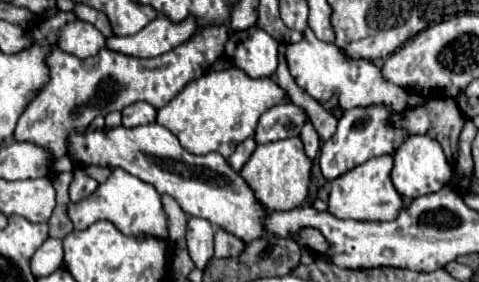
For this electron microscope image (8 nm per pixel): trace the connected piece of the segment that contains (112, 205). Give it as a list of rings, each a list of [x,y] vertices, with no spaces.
[[[112,168],[106,182],[102,182],[92,196],[80,200],[80,204],[68,204],[68,218],[76,230],[84,230],[98,220],[110,220],[122,234],[140,234],[140,236],[158,236],[168,238],[166,214],[160,202],[160,194],[148,182],[124,172],[122,168]]]

